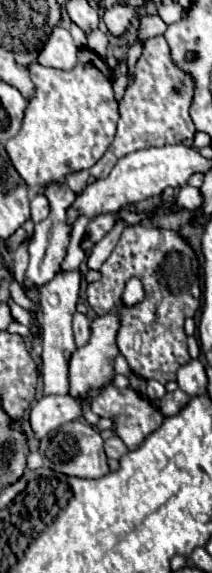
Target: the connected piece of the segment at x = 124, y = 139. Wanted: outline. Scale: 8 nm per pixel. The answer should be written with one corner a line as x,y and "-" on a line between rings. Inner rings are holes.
152,37
144,43
142,55
134,69
134,81
126,87
120,105
118,133
102,155
102,159
90,169
96,179
106,179
116,161
132,151
148,147
164,147
172,143
190,143
194,139
194,123
190,119
190,105
194,97
194,79
182,71
170,57
170,47
164,37

